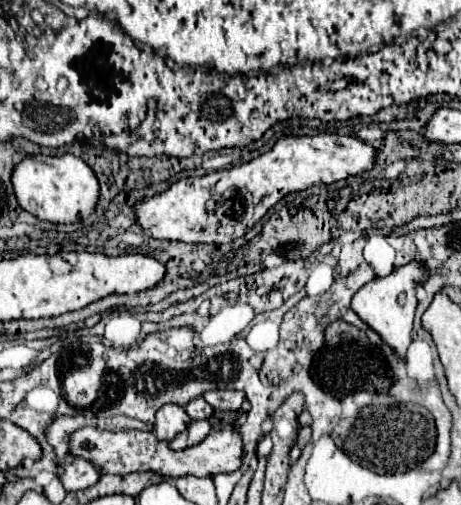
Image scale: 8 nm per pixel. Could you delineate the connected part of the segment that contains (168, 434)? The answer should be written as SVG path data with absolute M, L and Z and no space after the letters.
M166 405L166 407L160 407L158 413L156 413L156 423L154 423L152 433L160 441L172 441L178 433L186 431L186 427L190 423L192 423L192 419L184 411L184 407Z

